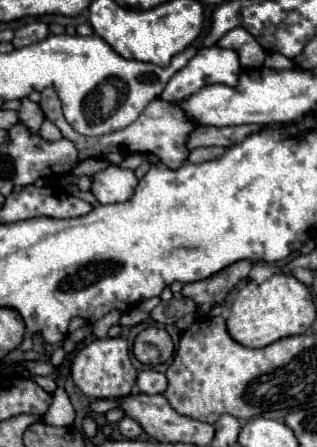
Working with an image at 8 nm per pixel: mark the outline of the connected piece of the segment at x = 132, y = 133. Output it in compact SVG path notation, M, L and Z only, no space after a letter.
M47 87L47 89L41 91L41 109L43 109L45 117L61 129L63 137L69 139L77 147L79 161L83 161L87 157L99 157L101 159L111 151L117 151L117 153L125 153L125 151L129 151L129 153L155 153L161 159L161 163L165 163L171 169L177 169L189 157L189 147L187 147L189 135L193 135L193 131L199 129L199 125L195 121L191 121L179 105L165 103L163 99L153 99L145 107L145 111L137 117L137 121L133 121L123 131L115 131L115 135L103 135L103 137L85 137L85 135L77 133L67 123L63 111L61 111L61 101L59 101L57 93L53 91L53 87Z

